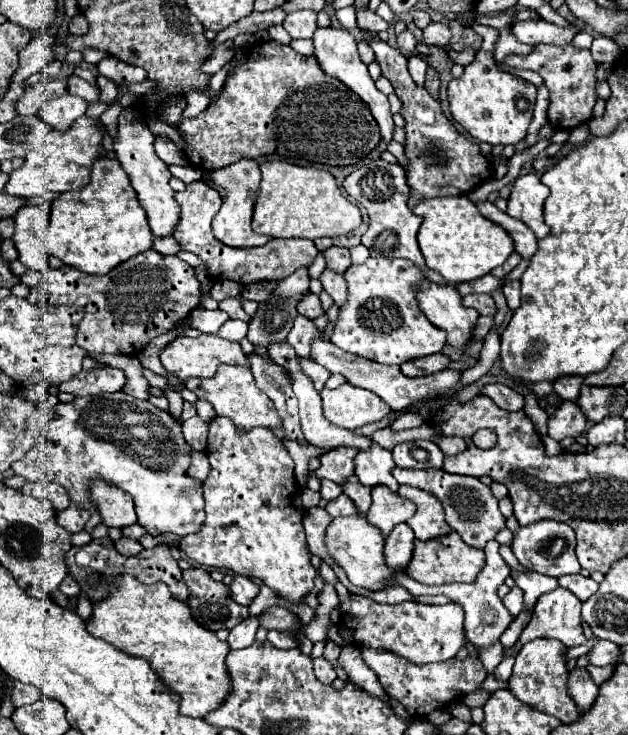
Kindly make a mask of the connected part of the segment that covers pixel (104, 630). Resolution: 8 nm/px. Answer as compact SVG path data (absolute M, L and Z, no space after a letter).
M110 576L108 596L94 602L86 630L100 636L114 648L148 660L162 684L178 696L184 716L202 718L218 708L230 690L224 658L230 652L228 642L216 638L214 632L202 628L190 614L190 608L176 600L164 582L142 584L132 576Z

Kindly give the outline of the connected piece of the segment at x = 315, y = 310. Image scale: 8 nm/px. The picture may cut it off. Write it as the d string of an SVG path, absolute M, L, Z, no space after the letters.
M306 294L300 302L298 302L298 314L302 314L302 316L306 316L306 318L310 318L310 320L314 320L314 318L318 318L320 314L322 314L322 306L320 306L320 300L318 300L318 296L316 294Z

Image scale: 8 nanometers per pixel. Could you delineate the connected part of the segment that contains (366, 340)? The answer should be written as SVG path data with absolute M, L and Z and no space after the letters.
M368 258L360 266L344 272L348 282L348 300L340 308L332 342L352 354L380 362L402 364L406 360L436 354L446 344L446 332L436 328L418 308L412 284L424 280L424 274L410 262L400 258Z

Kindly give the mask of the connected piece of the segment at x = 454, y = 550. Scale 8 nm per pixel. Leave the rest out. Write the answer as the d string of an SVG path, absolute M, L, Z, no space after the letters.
M452 532L448 536L432 538L426 542L414 540L414 552L412 552L410 564L406 566L406 572L416 582L438 586L438 584L454 584L454 582L472 582L476 580L482 566L484 566L484 552L464 544L460 536Z

